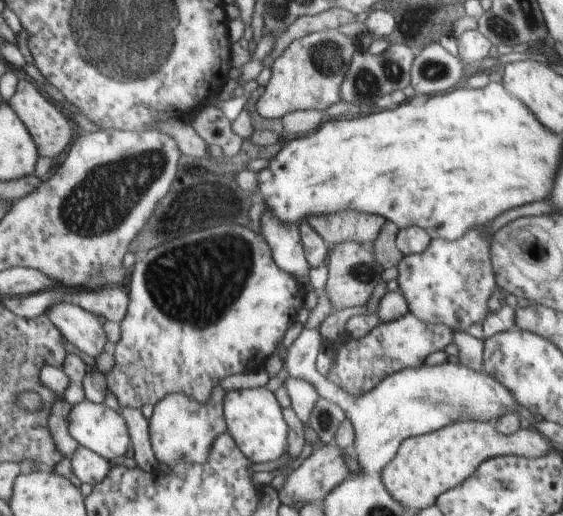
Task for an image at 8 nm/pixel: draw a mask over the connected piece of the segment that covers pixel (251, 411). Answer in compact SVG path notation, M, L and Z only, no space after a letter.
M267 388L229 390L224 398L224 418L228 426L227 434L236 444L238 451L250 462L260 464L276 461L288 451L289 427L274 392Z

